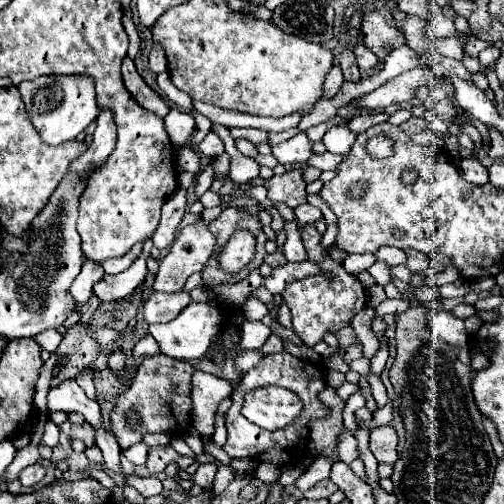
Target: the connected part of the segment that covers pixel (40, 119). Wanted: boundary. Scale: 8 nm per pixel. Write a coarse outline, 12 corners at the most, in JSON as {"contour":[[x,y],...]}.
{"contour":[[46,75],[18,85],[48,145],[98,117],[90,77]]}

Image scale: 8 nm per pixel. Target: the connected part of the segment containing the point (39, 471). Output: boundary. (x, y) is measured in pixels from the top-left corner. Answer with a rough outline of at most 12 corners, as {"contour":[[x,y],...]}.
{"contour":[[30,465],[20,471],[18,481],[32,487],[42,481],[46,469]]}

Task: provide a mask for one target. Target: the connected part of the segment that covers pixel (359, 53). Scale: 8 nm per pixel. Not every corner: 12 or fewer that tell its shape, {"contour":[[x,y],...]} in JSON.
{"contour":[[356,45],[354,55],[360,69],[374,67],[378,57],[364,45]]}

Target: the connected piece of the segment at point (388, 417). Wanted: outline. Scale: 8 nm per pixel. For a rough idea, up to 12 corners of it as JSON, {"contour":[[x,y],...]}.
{"contour":[[393,404],[378,409],[371,420],[360,422],[362,428],[373,429],[392,420]]}

